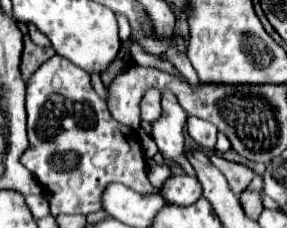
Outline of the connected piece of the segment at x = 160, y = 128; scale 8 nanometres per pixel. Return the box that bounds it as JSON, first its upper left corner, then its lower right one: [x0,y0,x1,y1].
[152,92,195,176]

